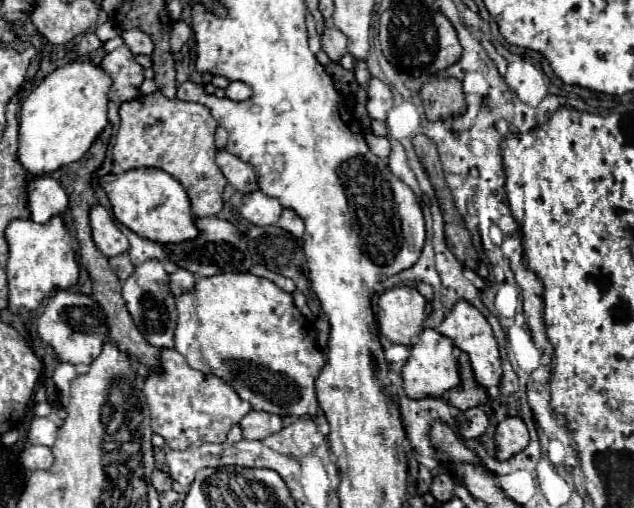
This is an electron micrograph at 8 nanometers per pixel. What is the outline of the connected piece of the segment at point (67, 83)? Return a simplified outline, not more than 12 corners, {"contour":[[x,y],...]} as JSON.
{"contour":[[53,70],[21,102],[17,160],[49,174],[107,126],[111,78]]}

